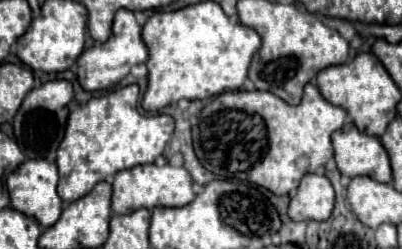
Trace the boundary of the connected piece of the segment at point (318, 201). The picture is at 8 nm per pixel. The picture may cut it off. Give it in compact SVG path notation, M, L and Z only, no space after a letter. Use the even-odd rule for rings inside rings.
M307 173L295 197L289 203L289 217L293 221L325 221L333 211L335 191L325 175Z

